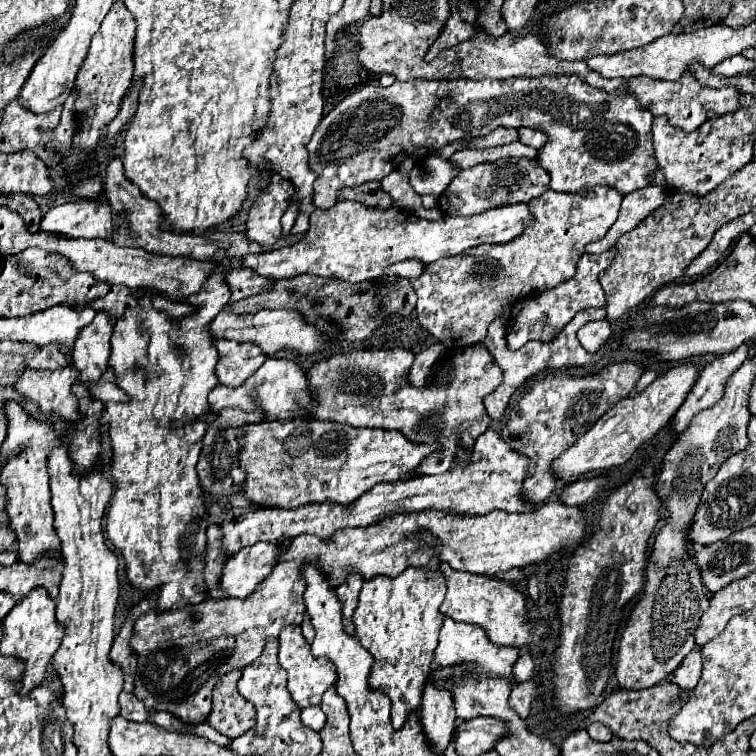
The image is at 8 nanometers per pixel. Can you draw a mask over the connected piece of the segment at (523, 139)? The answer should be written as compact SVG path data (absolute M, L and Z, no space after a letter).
M520 129L518 131L518 141L524 145L530 145L534 149L540 149L546 141L546 135L540 133L538 129Z

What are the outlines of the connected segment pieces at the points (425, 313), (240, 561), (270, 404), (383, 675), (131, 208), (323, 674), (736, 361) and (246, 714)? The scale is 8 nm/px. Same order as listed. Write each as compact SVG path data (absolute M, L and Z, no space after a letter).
M592 187L588 191L578 193L556 193L548 189L536 199L530 199L528 209L534 217L534 223L524 229L516 239L502 245L482 245L464 251L462 255L438 259L436 263L426 265L426 271L420 279L414 279L412 285L418 295L416 313L418 321L424 329L428 329L440 343L444 343L448 349L454 347L466 347L480 343L486 337L488 325L498 315L514 315L518 307L528 303L530 299L542 295L542 291L548 291L550 287L558 287L558 283L570 279L576 271L576 261L582 257L584 247L590 241L598 241L606 235L606 231L612 227L612 223L618 219L622 195L614 187Z
M256 543L252 547L244 547L224 565L220 587L232 597L246 599L272 573L272 567L278 561L280 547L274 543Z
M268 357L264 361L264 365L240 387L232 389L232 387L224 387L218 385L212 389L210 393L210 409L212 411L220 411L224 407L234 407L234 409L242 409L242 411L256 411L258 407L264 409L266 419L296 419L296 417L306 417L302 415L302 411L306 407L310 407L310 393L308 393L308 383L306 383L306 373L300 369L300 365L296 365L294 361L288 359L274 359Z
M422 533L420 539L424 541L424 545L434 545L434 559L430 561L428 569L416 569L416 567L408 567L402 575L398 577L378 577L378 579L370 579L370 583L364 583L362 591L360 591L360 603L358 609L352 615L352 621L356 625L356 637L360 639L362 647L374 657L372 669L370 669L370 677L368 677L368 685L374 691L382 691L390 697L392 701L392 725L396 729L400 729L406 719L410 717L410 713L420 709L422 703L422 691L424 685L430 679L432 673L432 659L434 659L434 649L438 645L438 633L442 627L442 619L444 615L440 613L440 605L444 601L446 595L446 585L442 583L442 573L438 571L438 541L430 535L430 533Z
M116 157L108 163L106 167L106 183L104 183L104 193L106 193L106 199L110 201L110 207L114 209L114 219L118 219L116 227L114 227L114 235L112 235L112 241L120 247L140 247L140 249L146 249L150 253L160 253L160 255L182 255L182 257L190 257L190 259L198 259L198 261L210 261L214 251L220 247L220 249L226 249L228 251L228 257L230 259L236 259L236 257L244 257L248 253L260 253L262 247L256 245L256 243L250 243L244 233L230 233L230 235L224 235L224 233L212 233L208 237L200 237L200 235L192 235L192 233L166 233L166 231L160 231L160 223L162 223L162 217L160 217L160 207L146 199L138 187L134 187L126 177L124 177L124 169L122 169L122 161Z
M286 624L282 628L278 641L280 641L280 651L278 651L278 661L280 665L288 671L288 689L294 697L294 701L300 707L310 707L310 705L320 705L320 699L324 691L336 683L336 667L330 663L330 659L316 659L310 653L310 645L306 643L300 625Z
M738 347L736 351L732 351L728 355L716 357L702 369L698 381L694 383L692 391L688 393L686 401L682 403L682 407L678 409L678 413L674 417L672 427L676 433L682 433L684 427L690 425L692 417L698 411L712 407L722 397L726 379L744 363L746 357L748 357L748 347Z
M234 669L222 675L212 691L212 711L208 715L208 725L228 739L236 739L256 725L256 709L238 693L238 679L242 669Z

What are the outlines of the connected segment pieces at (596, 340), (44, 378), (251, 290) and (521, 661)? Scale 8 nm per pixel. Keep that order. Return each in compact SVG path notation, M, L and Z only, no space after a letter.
M606 319L588 323L586 329L580 329L580 343L588 353L598 351L606 343L608 337L610 337L610 327Z
M68 365L58 371L26 371L20 381L16 381L16 389L28 399L40 405L40 411L52 413L52 421L78 421L80 413L76 411L76 395L72 393L72 385L78 381L78 371Z
M240 267L240 269L230 269L226 275L226 283L232 289L232 303L238 299L246 299L250 295L256 295L262 289L268 289L274 285L272 279L266 279L262 275L256 275L254 271Z
M522 653L516 659L516 663L512 667L512 675L514 675L514 681L516 683L522 683L522 681L532 679L532 675L534 675L534 661L532 661L530 653Z

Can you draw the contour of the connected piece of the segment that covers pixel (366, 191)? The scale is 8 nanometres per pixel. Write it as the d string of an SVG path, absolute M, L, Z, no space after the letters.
M366 183L360 187L346 187L338 193L338 201L358 201L364 207L374 207L374 209L390 209L394 207L390 195L380 187L380 183Z

